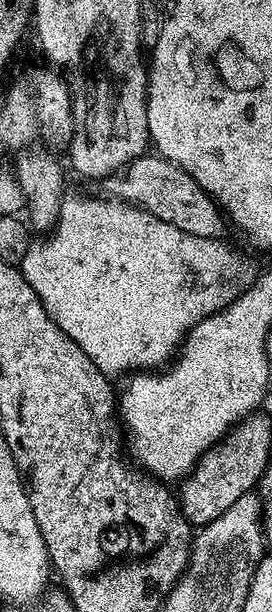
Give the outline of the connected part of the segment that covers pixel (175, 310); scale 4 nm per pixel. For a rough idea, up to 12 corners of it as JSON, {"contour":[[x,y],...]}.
{"contour":[[68,196],[21,268],[108,375],[252,284],[226,240]]}

